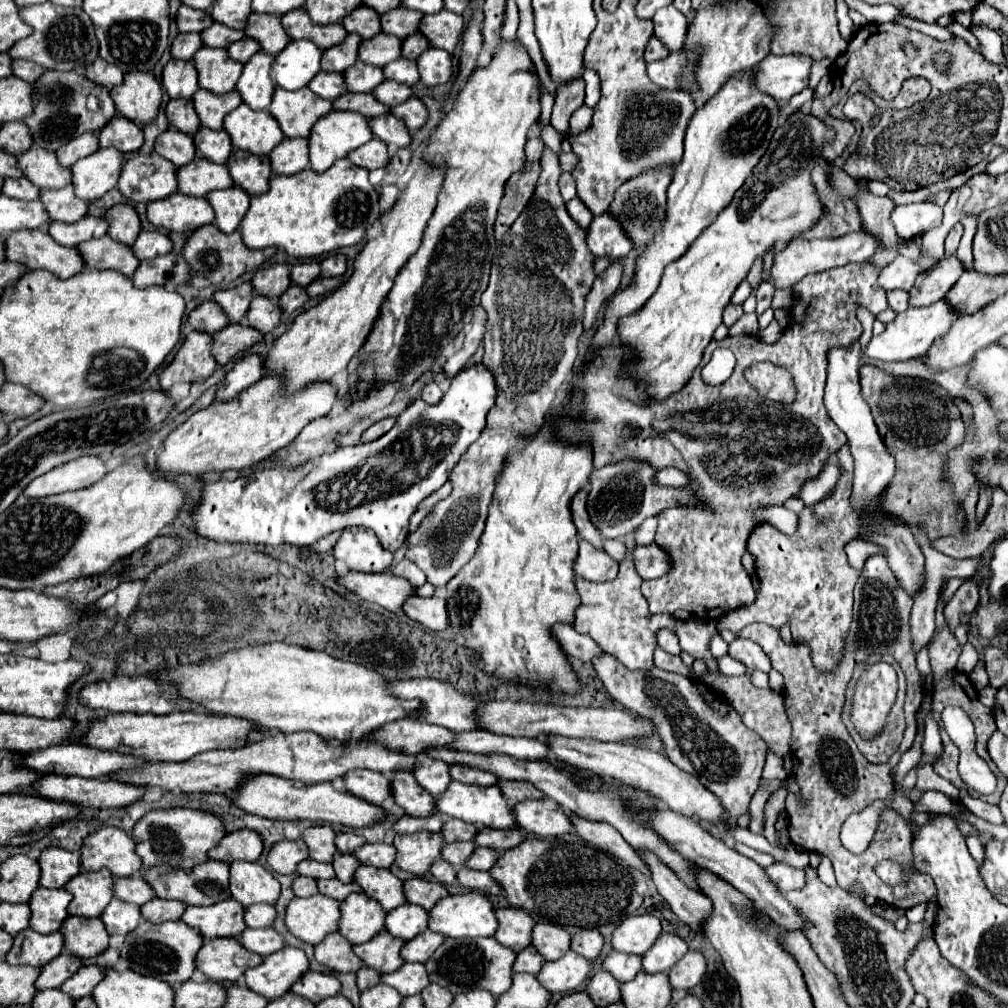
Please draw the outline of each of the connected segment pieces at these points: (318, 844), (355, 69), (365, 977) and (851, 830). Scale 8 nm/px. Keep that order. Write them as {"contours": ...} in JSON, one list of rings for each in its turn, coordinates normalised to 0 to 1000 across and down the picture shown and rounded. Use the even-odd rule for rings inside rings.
{"contours":[[[[312,818],[302,822],[300,834],[306,838],[306,850],[327,856],[333,844],[331,830],[333,830],[333,824],[327,818]]],[[[353,61],[349,66],[345,66],[339,72],[339,76],[341,76],[343,88],[347,92],[365,92],[365,90],[369,90],[369,86],[373,86],[375,82],[381,80],[377,66],[367,66],[357,61]]],[[[359,959],[355,965],[353,965],[353,977],[357,983],[363,983],[367,981],[369,977],[375,977],[377,975],[377,965],[371,963],[371,961],[365,961],[365,959]]],[[[873,795],[863,799],[861,803],[857,803],[855,807],[843,809],[837,818],[835,818],[835,826],[833,832],[835,836],[845,844],[845,846],[853,846],[861,840],[861,836],[865,834],[865,828],[869,824],[871,818],[871,811],[873,811]]]]}

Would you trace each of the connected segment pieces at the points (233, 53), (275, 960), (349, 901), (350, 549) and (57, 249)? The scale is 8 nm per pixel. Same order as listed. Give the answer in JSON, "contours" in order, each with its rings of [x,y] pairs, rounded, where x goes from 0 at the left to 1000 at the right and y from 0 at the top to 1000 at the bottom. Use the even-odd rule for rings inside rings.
{"contours":[[[[242,37],[242,39],[238,39],[226,47],[226,55],[230,59],[234,59],[236,63],[244,63],[256,49],[258,49],[258,45],[252,39]]],[[[282,939],[266,949],[256,959],[242,965],[246,981],[264,989],[266,993],[288,983],[290,975],[306,963],[306,951],[302,943],[294,939]]],[[[349,886],[337,896],[335,926],[349,938],[367,934],[381,922],[381,902],[361,886]]],[[[363,525],[339,527],[339,533],[331,541],[331,551],[349,566],[357,568],[381,568],[391,555],[391,551],[377,541],[375,533]]],[[[20,227],[4,237],[6,257],[28,267],[44,267],[58,277],[67,277],[81,269],[83,259],[75,247],[58,243],[46,229]]]]}

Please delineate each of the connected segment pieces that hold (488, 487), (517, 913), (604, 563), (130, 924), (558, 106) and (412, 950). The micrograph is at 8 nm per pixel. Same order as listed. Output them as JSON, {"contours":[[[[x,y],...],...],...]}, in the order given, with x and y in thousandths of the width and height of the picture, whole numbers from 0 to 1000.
{"contours":[[[[542,148],[538,154],[538,174],[534,178],[530,195],[516,211],[514,219],[504,227],[498,237],[496,253],[488,261],[486,281],[478,293],[478,305],[484,311],[484,330],[480,332],[480,356],[478,360],[490,370],[494,396],[492,402],[484,410],[484,422],[480,424],[476,436],[464,443],[464,447],[456,453],[452,463],[446,469],[448,491],[437,497],[431,507],[417,519],[417,523],[405,531],[405,547],[403,553],[411,557],[425,572],[425,576],[433,582],[442,580],[472,549],[476,541],[476,533],[480,527],[480,517],[484,511],[486,493],[490,487],[490,475],[498,465],[502,449],[512,443],[514,430],[532,428],[542,408],[550,402],[554,388],[567,374],[567,364],[573,354],[573,334],[577,332],[577,313],[579,313],[579,295],[583,293],[591,273],[589,273],[589,253],[583,247],[581,235],[583,229],[577,227],[562,209],[562,201],[554,188],[556,178],[556,162],[554,156]]],[[[492,902],[490,904],[494,912],[494,922],[490,926],[490,932],[498,936],[500,939],[508,943],[516,943],[526,938],[526,926],[530,920],[530,914],[526,908],[522,908],[516,902]]],[[[575,537],[569,568],[581,576],[605,576],[613,568],[613,559],[601,547],[587,543],[583,537]]],[[[111,892],[103,902],[103,906],[99,908],[99,912],[103,914],[107,928],[127,928],[137,920],[141,908],[139,908],[139,900],[131,896],[123,896],[119,892]]],[[[567,78],[565,82],[560,82],[552,90],[552,102],[548,108],[548,126],[562,136],[563,130],[563,118],[567,112],[579,104],[579,78]]],[[[423,922],[421,926],[417,926],[411,932],[403,934],[403,938],[397,943],[397,949],[401,953],[417,953],[417,955],[421,955],[429,947],[429,943],[433,943],[433,939],[438,934],[440,934],[440,930],[437,926],[431,926],[431,924]]]]}

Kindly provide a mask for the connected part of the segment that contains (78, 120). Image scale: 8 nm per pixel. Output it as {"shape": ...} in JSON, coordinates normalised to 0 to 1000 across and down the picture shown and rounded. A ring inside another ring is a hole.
{"shape":[[[46,68],[36,78],[32,104],[34,104],[34,112],[28,114],[28,118],[24,118],[24,122],[28,124],[28,128],[32,132],[34,146],[42,146],[46,150],[56,150],[60,144],[63,144],[69,138],[75,138],[81,132],[99,130],[115,114],[107,88],[91,82],[89,78],[83,78],[83,74],[77,74],[75,70]],[[91,88],[95,90],[95,96],[99,100],[97,110],[89,110],[85,106],[85,98],[87,98],[87,94],[91,94]]]}

